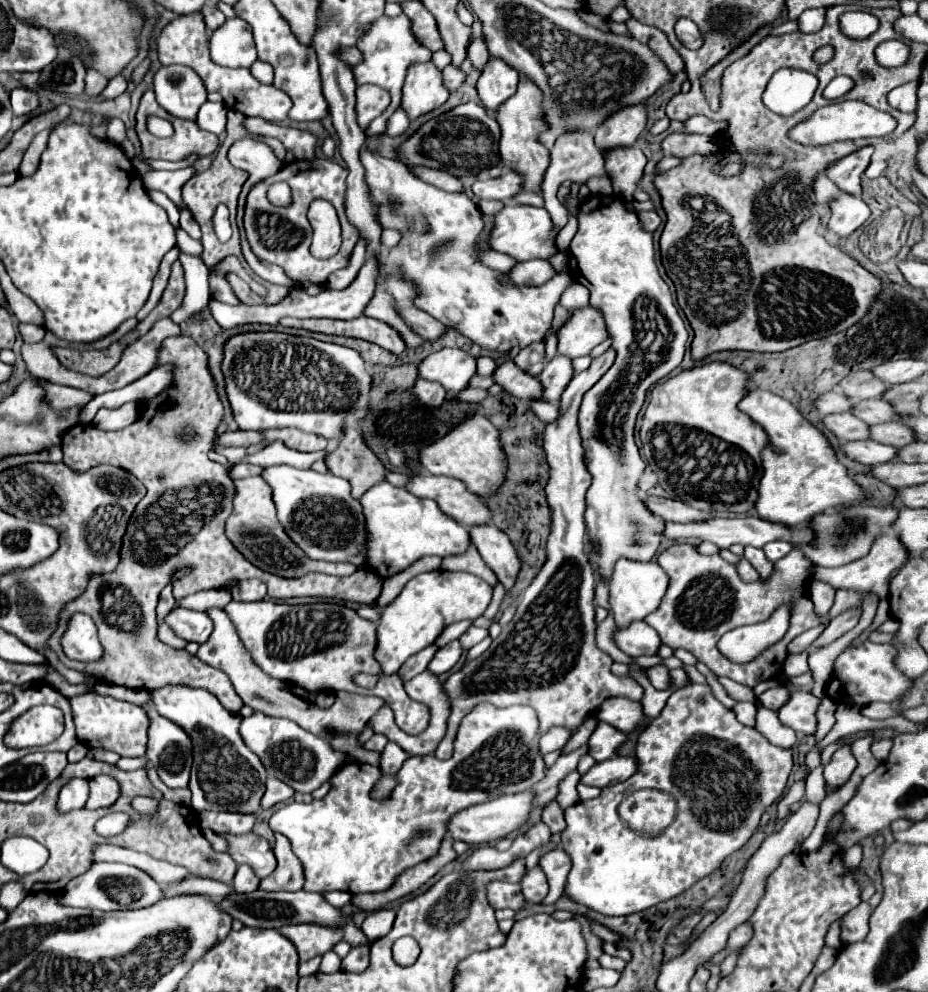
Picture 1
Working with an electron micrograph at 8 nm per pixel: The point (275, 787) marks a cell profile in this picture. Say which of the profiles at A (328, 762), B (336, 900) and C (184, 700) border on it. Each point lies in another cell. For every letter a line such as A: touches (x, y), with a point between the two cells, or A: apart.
A: touches (282, 781)
B: apart
C: touches (263, 793)

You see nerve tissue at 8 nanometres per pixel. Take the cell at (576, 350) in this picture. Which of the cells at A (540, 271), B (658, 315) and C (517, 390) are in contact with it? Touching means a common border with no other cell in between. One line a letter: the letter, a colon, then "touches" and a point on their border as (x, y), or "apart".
A: apart
B: touches (601, 316)
C: apart

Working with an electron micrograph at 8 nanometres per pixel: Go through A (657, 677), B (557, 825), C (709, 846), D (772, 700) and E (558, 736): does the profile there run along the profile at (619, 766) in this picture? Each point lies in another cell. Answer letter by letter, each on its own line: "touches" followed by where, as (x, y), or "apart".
A: apart
B: apart
C: touches (627, 777)
D: apart
E: apart

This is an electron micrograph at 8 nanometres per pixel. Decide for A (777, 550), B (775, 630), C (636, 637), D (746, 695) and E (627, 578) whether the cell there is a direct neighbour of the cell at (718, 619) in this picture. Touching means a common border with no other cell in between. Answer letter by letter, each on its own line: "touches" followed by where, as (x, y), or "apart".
A: touches (784, 556)
B: touches (755, 623)
C: touches (654, 629)
D: touches (736, 681)
E: touches (664, 592)

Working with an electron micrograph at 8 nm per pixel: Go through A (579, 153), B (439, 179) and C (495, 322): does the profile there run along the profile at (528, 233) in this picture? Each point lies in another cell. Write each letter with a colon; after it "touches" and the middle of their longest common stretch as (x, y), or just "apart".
A: touches (550, 218)
B: apart
C: touches (485, 235)

